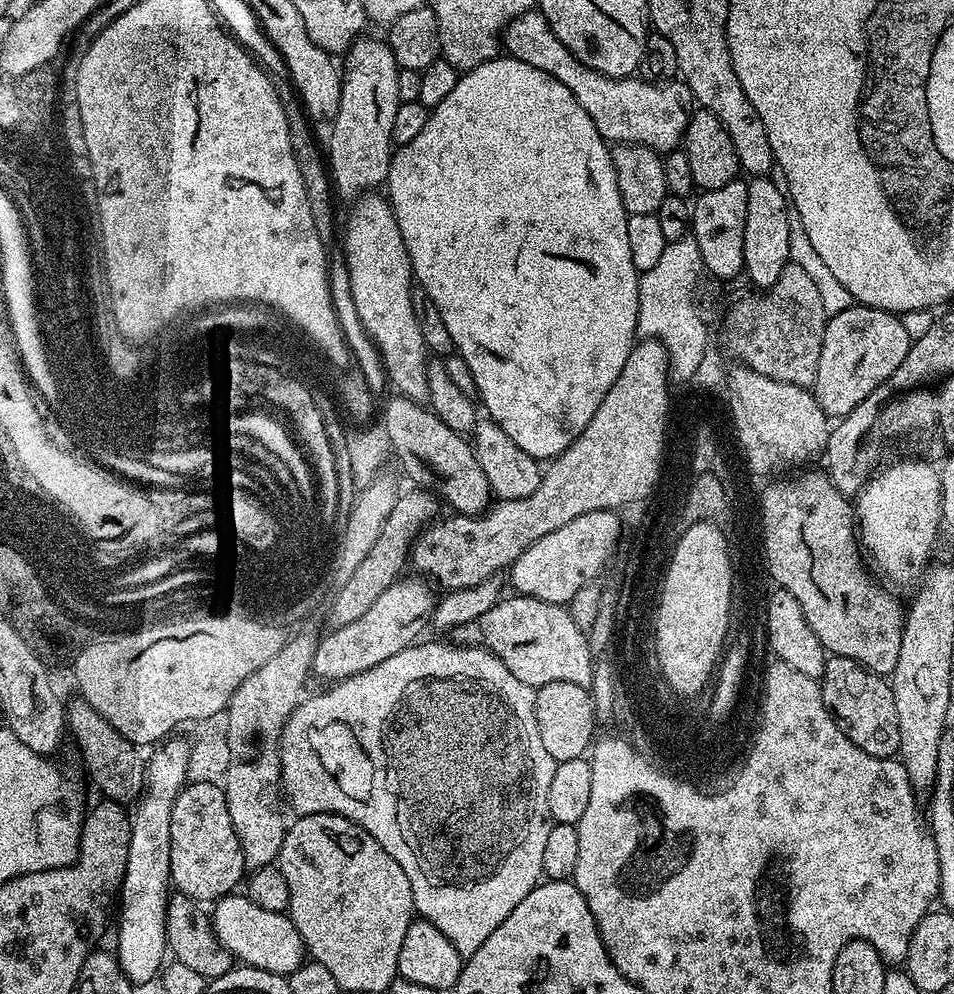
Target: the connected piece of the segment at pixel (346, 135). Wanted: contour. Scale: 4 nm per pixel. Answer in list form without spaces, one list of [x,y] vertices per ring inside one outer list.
[[[372,36],[365,40],[357,38],[343,53],[340,105],[335,118],[330,121],[332,133],[328,136],[326,164],[335,191],[344,196],[351,197],[361,190],[379,189],[376,187],[387,181],[394,151],[394,114],[398,114],[398,106],[402,102],[398,94],[399,73],[392,48],[383,39],[375,40]]]

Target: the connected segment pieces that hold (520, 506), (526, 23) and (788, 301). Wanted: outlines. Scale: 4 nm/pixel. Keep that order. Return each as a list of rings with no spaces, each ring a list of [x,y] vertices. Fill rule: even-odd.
[[[647,338],[633,343],[626,358],[626,366],[622,366],[622,374],[618,374],[614,386],[606,390],[602,406],[594,410],[594,418],[590,418],[590,422],[582,430],[582,434],[578,434],[575,442],[543,469],[538,490],[534,490],[534,494],[526,498],[497,499],[481,515],[449,514],[445,520],[440,518],[429,523],[411,547],[411,566],[413,564],[414,567],[428,572],[424,573],[427,579],[437,585],[440,583],[441,589],[444,590],[474,586],[482,580],[491,579],[499,568],[505,569],[512,565],[531,544],[538,542],[538,538],[546,538],[546,534],[566,526],[566,522],[574,522],[574,518],[590,514],[590,510],[604,507],[607,502],[642,498],[651,488],[653,480],[656,480],[657,464],[660,464],[661,441],[665,435],[665,393],[668,391],[668,384],[667,348],[659,340]]]
[[[539,10],[523,12],[518,18],[511,20],[508,27],[504,29],[502,44],[507,55],[522,62],[530,62],[530,66],[536,67],[537,70],[546,70],[546,74],[550,74],[550,78],[558,78],[558,82],[562,82],[562,86],[566,86],[566,90],[570,90],[570,94],[574,94],[574,98],[578,98],[582,110],[586,110],[586,114],[590,114],[594,126],[598,126],[598,134],[602,134],[605,140],[613,145],[641,144],[647,148],[653,148],[654,151],[661,154],[667,154],[681,147],[684,131],[694,111],[692,91],[689,90],[683,79],[657,82],[637,78],[635,75],[617,78],[602,74],[590,66],[578,62],[578,58],[574,58],[574,54],[570,54],[570,50],[566,50],[566,46],[562,46],[562,42],[558,42],[558,34],[554,34],[554,30],[550,30],[550,22],[546,22],[546,18]]]
[[[789,262],[782,274],[778,274],[778,282],[752,295],[756,296],[742,297],[728,312],[728,348],[733,352],[732,356],[746,368],[766,378],[811,389],[818,374],[818,354],[822,354],[822,334],[829,317],[826,310],[822,310],[822,298],[813,280],[806,270],[802,270],[802,266]]]

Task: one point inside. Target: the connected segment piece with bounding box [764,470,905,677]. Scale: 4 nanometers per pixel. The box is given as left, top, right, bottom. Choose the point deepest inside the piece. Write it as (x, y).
(810, 524)

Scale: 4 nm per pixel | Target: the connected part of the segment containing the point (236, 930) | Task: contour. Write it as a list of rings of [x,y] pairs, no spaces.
[[[229,894],[215,901],[210,919],[216,937],[233,954],[241,965],[261,968],[282,977],[287,977],[306,960],[306,945],[298,934],[291,916],[283,912],[262,910],[262,906],[252,903],[247,895]]]

